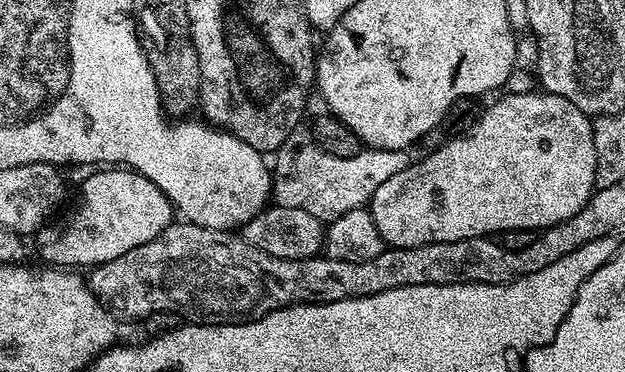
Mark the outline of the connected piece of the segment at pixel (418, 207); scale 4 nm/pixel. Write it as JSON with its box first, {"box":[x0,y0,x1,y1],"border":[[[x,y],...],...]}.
{"box":[369,90,599,248],"border":[[[534,90],[523,94],[503,94],[500,97],[496,104],[491,104],[484,112],[482,109],[478,113],[475,125],[470,130],[444,139],[443,145],[433,154],[429,154],[414,166],[401,170],[401,174],[393,174],[393,178],[388,178],[381,186],[377,186],[377,190],[369,201],[369,211],[371,221],[375,223],[375,228],[379,231],[384,245],[392,248],[420,248],[426,244],[461,242],[478,236],[491,238],[509,230],[525,230],[526,228],[542,230],[565,222],[565,218],[573,218],[573,214],[577,214],[577,210],[581,210],[581,206],[585,206],[585,202],[589,202],[591,193],[597,188],[595,175],[599,157],[595,149],[595,129],[592,117],[577,110],[577,106],[573,106],[573,102],[552,92]]]}

